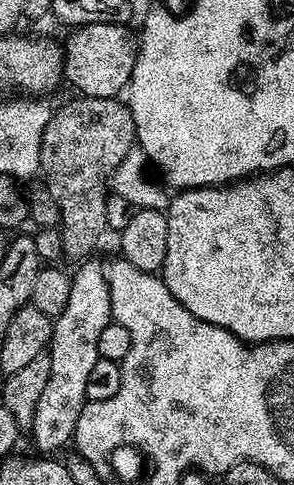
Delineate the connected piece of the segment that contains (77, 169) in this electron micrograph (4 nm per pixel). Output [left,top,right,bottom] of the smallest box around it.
[39,96,135,260]

